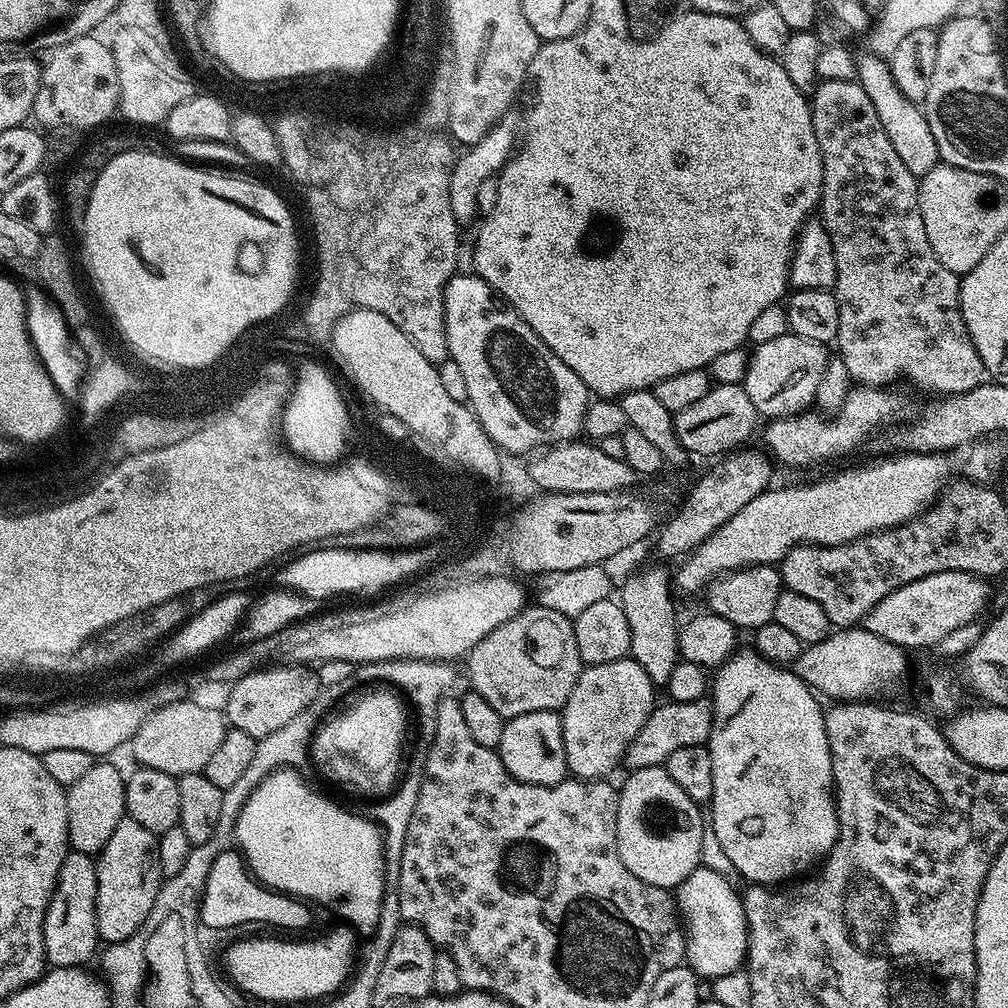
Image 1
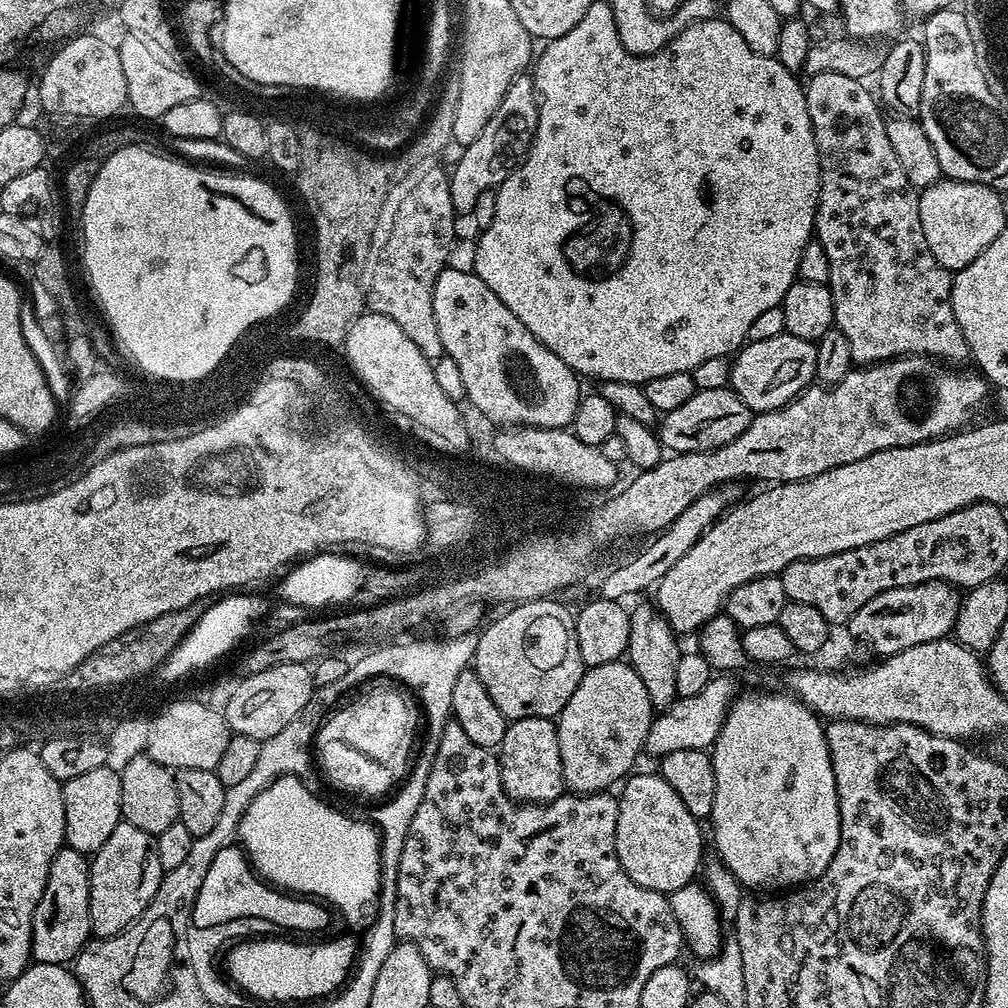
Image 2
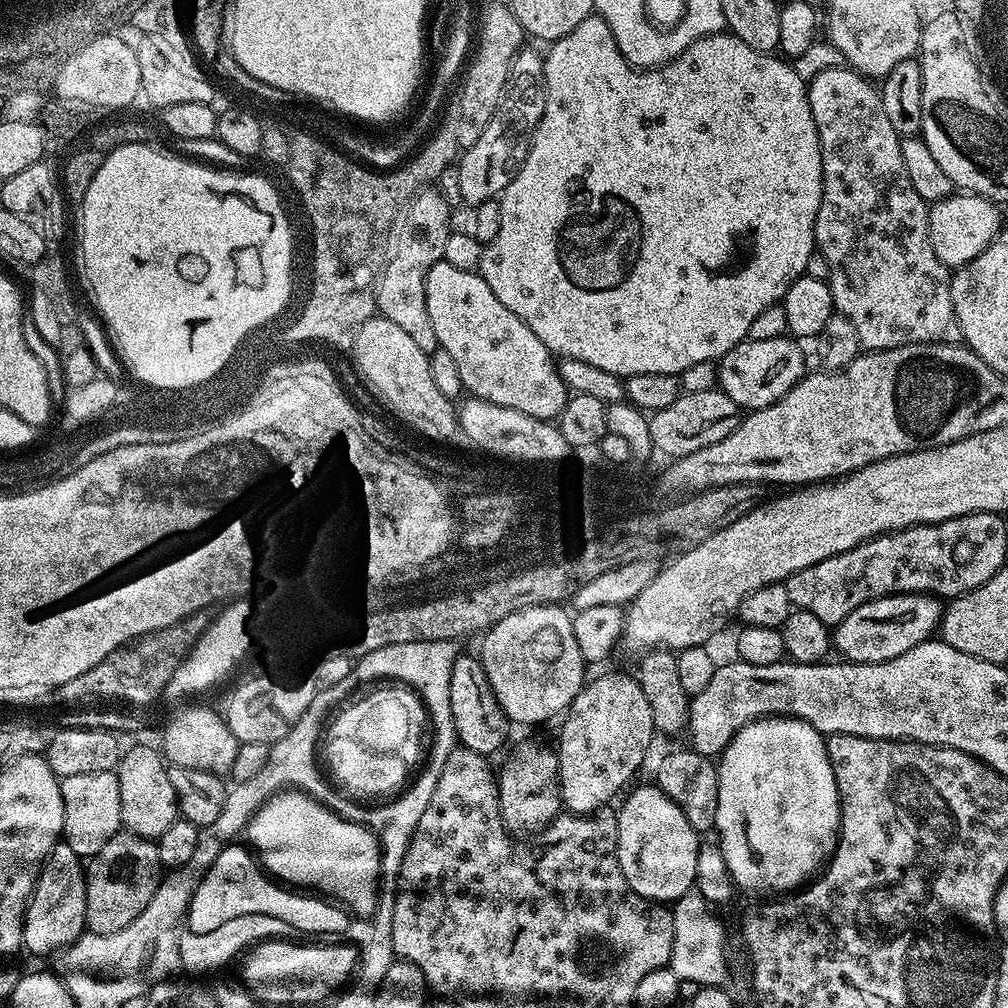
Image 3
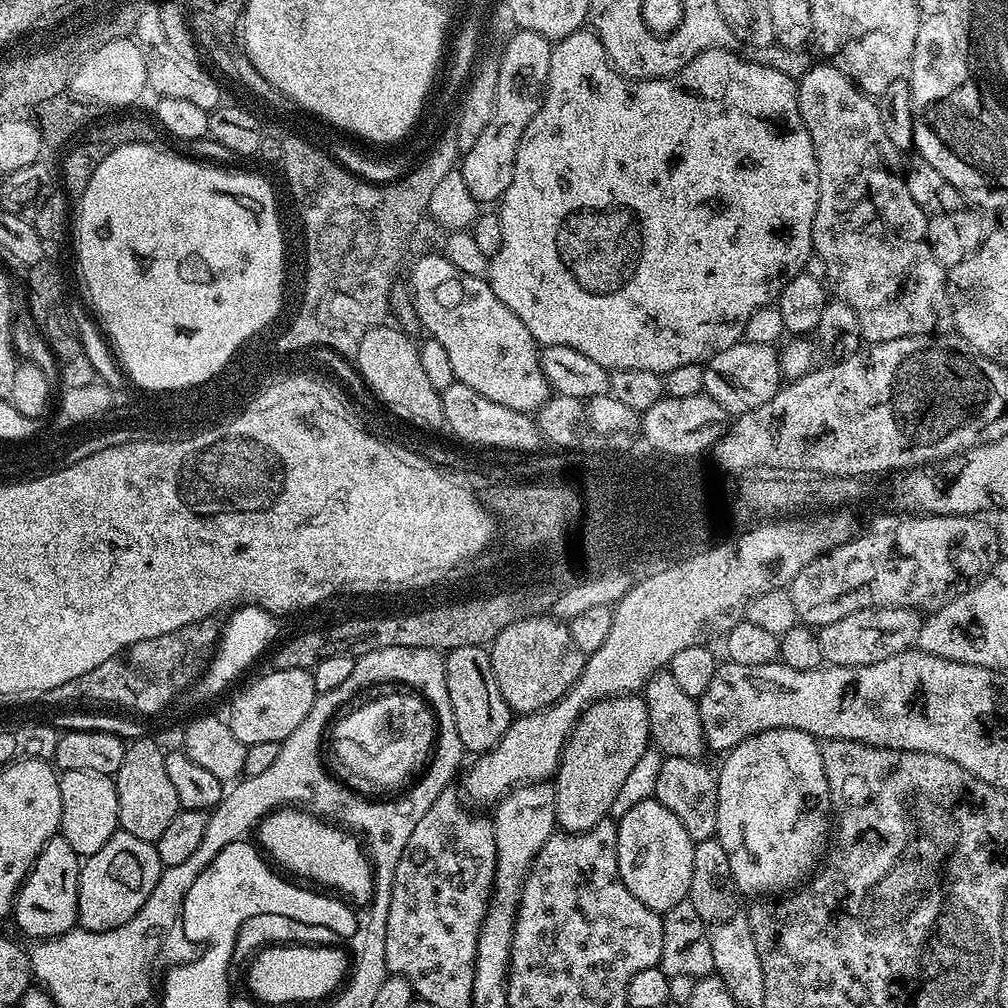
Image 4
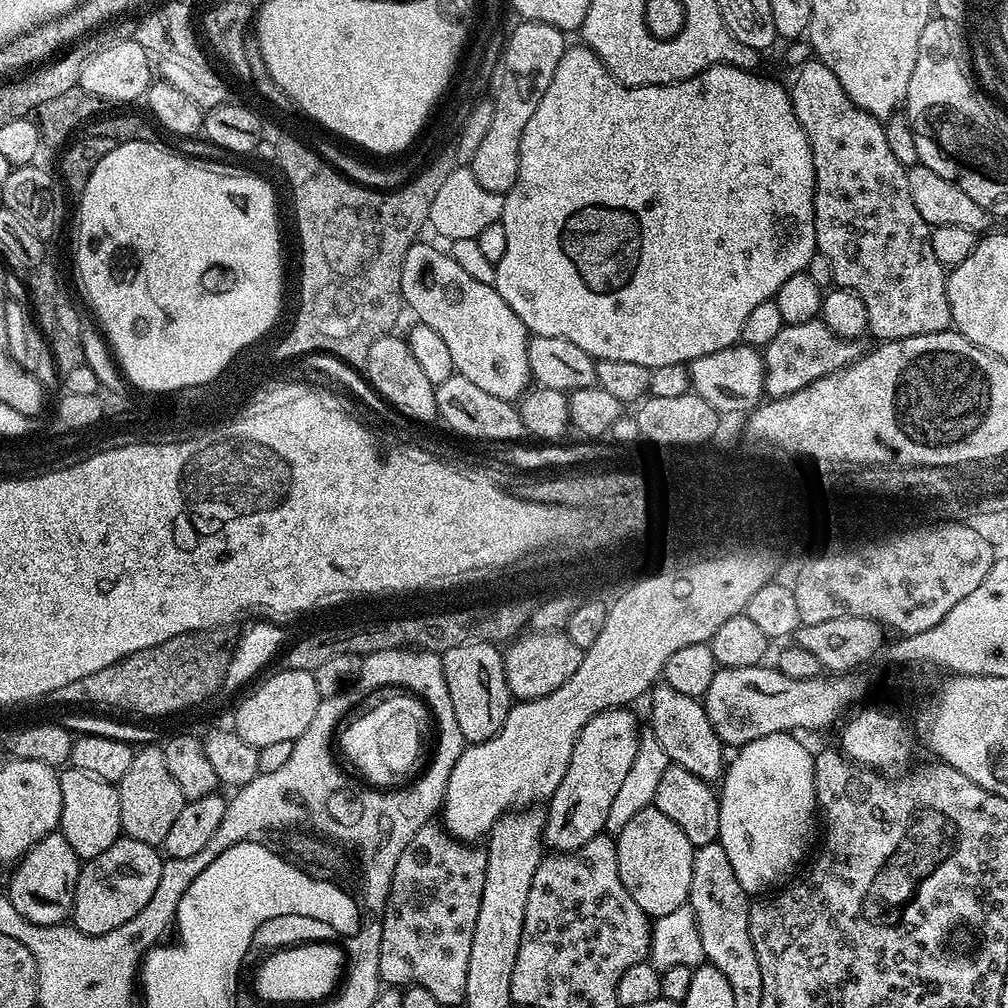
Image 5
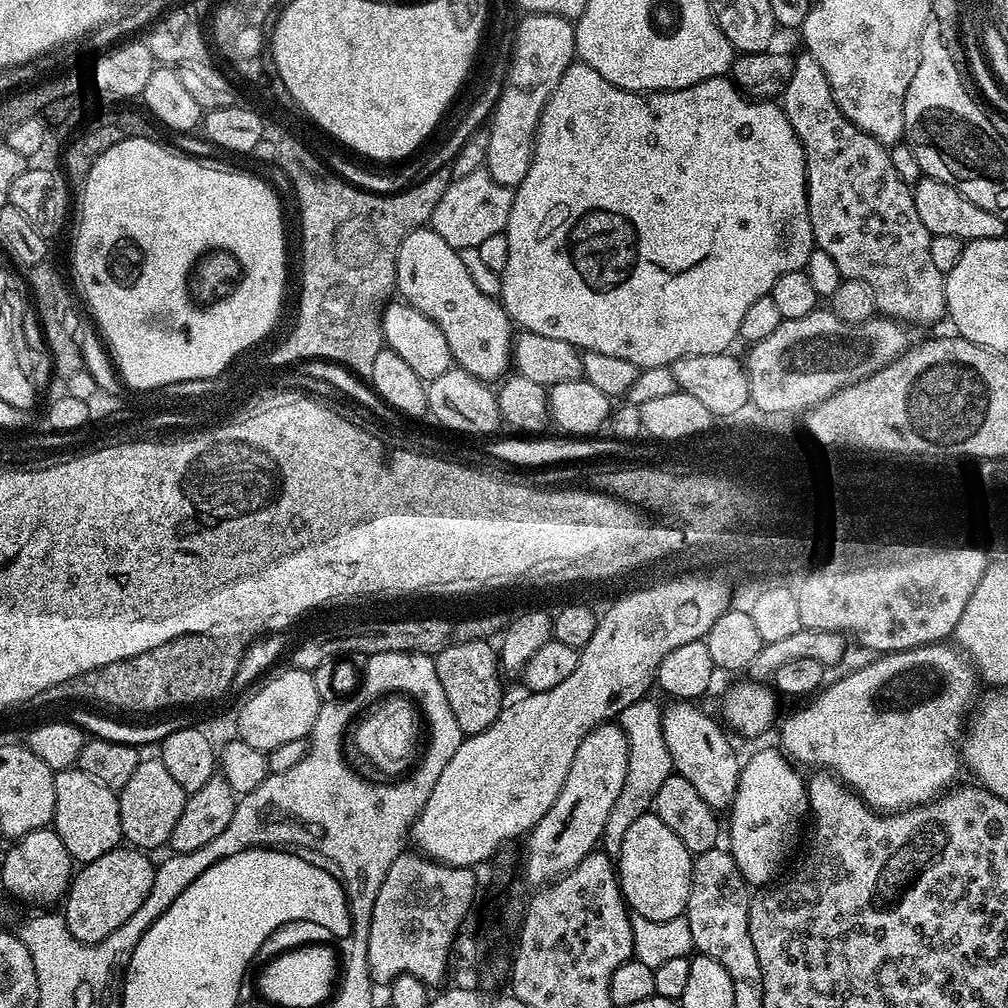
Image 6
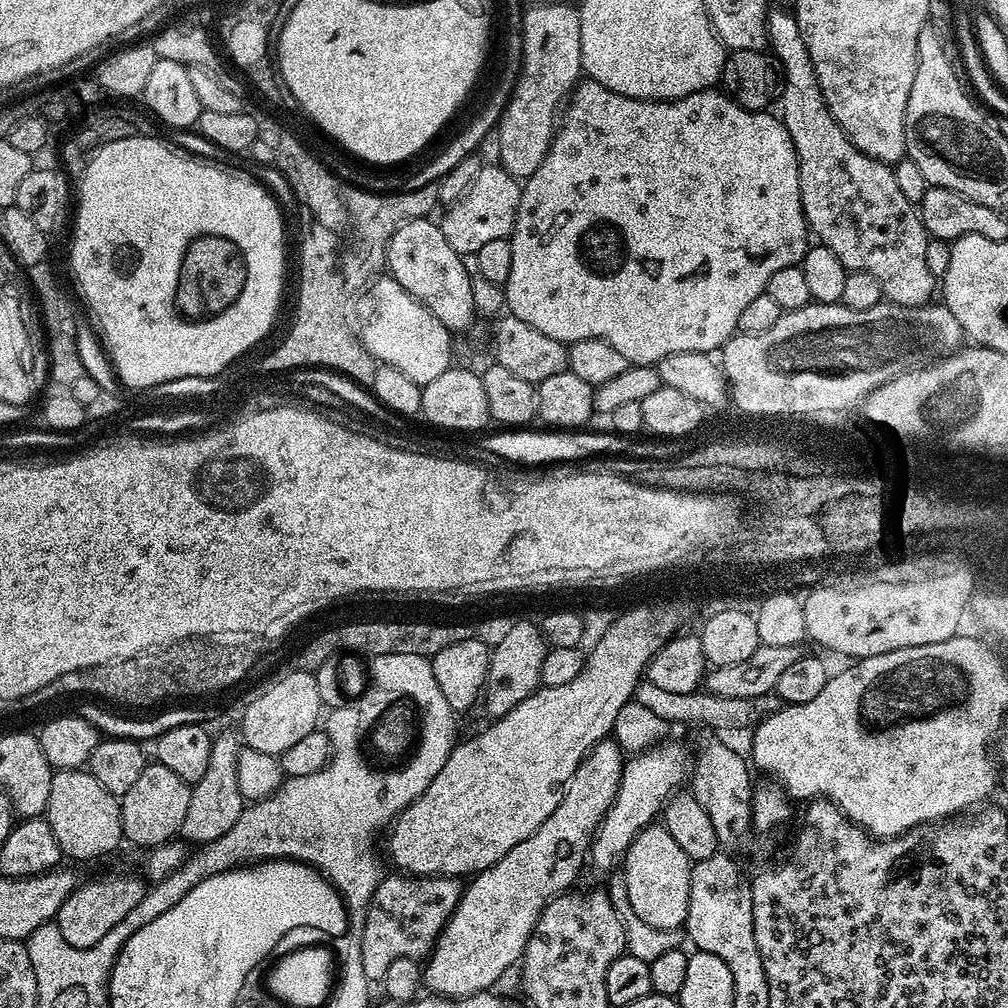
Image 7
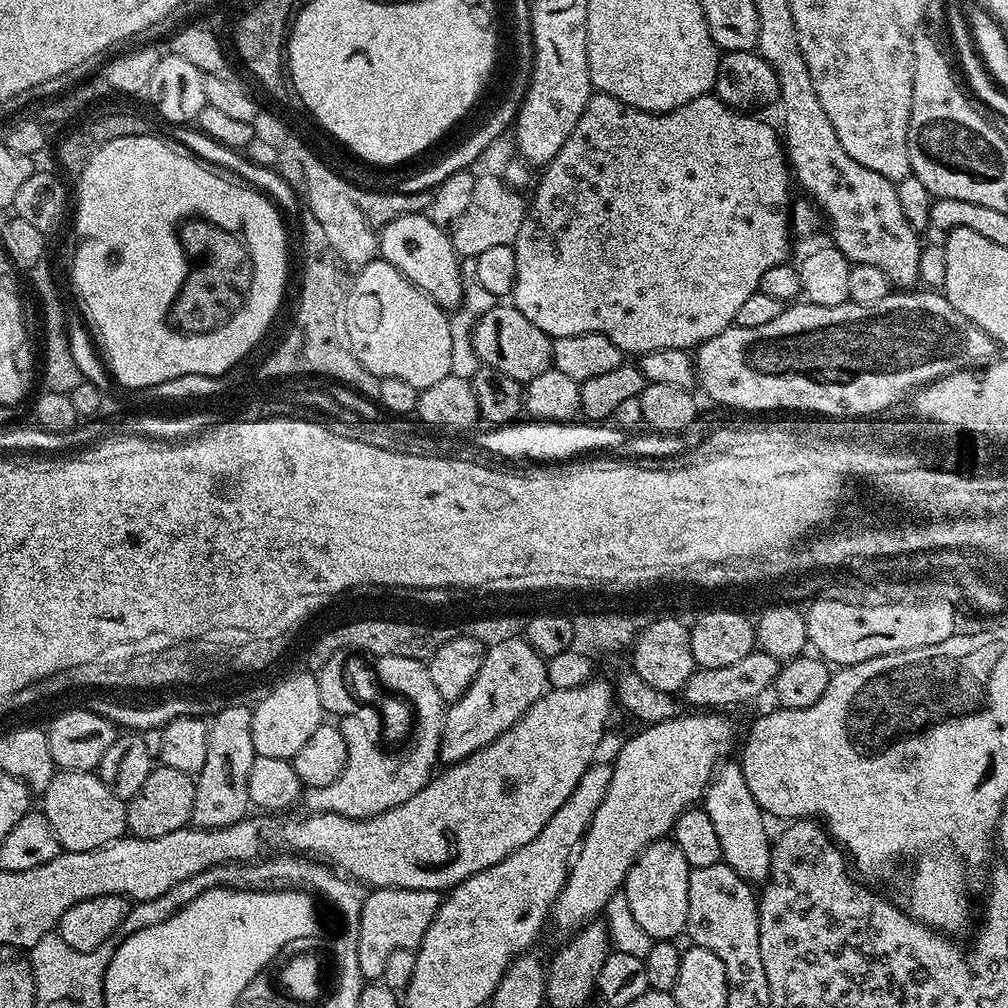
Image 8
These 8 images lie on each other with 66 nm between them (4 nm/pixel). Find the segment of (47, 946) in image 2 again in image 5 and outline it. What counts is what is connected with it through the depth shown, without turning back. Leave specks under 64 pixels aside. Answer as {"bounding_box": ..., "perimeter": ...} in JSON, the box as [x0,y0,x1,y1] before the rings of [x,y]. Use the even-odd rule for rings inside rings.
{"bounding_box":[6,830,81,926],"perimeter":[[[58,830],[42,838],[11,869],[6,895],[8,900],[31,924],[54,926],[71,917],[74,906],[74,890],[78,886],[81,858],[74,854],[70,842]]]}

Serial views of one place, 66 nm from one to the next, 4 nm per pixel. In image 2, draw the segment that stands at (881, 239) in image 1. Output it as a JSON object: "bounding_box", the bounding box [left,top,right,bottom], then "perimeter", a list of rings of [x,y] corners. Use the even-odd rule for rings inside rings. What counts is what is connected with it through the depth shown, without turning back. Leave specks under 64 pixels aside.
{"bounding_box":[804,74,969,366],"perimeter":[[[818,74],[807,81],[804,93],[806,94],[806,110],[810,110],[810,122],[814,126],[814,138],[820,155],[820,201],[816,207],[815,239],[826,250],[826,258],[830,262],[830,274],[828,275],[828,288],[834,298],[835,327],[846,334],[846,340],[850,342],[850,354],[852,363],[856,366],[880,364],[883,360],[896,360],[899,356],[930,356],[939,358],[952,366],[960,366],[965,359],[969,359],[968,343],[958,326],[958,318],[954,318],[954,306],[952,305],[952,278],[953,273],[943,268],[930,254],[930,246],[926,246],[926,234],[922,234],[922,222],[918,218],[918,202],[920,192],[906,178],[906,172],[898,162],[898,155],[890,144],[887,133],[888,120],[880,113],[882,104],[879,99],[867,88],[864,80],[846,78],[846,74]]]}

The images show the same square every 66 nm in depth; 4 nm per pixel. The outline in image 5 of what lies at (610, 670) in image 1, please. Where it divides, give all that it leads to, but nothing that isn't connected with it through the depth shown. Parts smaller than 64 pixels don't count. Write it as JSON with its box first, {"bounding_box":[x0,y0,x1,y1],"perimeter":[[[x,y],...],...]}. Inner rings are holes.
{"bounding_box":[544,707,642,853],"perimeter":[[[631,707],[607,708],[586,726],[582,726],[582,734],[578,734],[578,742],[574,742],[574,754],[570,754],[570,766],[566,766],[566,774],[562,774],[562,782],[558,782],[558,790],[554,790],[551,800],[546,804],[546,815],[544,817],[544,843],[553,853],[557,852],[579,852],[590,838],[601,835],[605,831],[606,816],[613,799],[621,787],[622,781],[630,771],[634,763],[634,756],[638,751],[639,738],[642,724],[636,721]]]}

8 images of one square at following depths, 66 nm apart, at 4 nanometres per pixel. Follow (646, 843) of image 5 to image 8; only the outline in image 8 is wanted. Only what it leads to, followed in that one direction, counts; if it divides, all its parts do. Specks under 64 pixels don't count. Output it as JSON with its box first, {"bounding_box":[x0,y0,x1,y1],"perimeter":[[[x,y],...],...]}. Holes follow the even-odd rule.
{"bounding_box":[622,838,690,941],"perimeter":[[[670,838],[656,840],[640,851],[626,874],[622,889],[626,902],[630,902],[634,922],[638,922],[638,926],[642,926],[653,941],[675,941],[676,935],[685,931],[689,890],[690,869],[686,857]]]}

